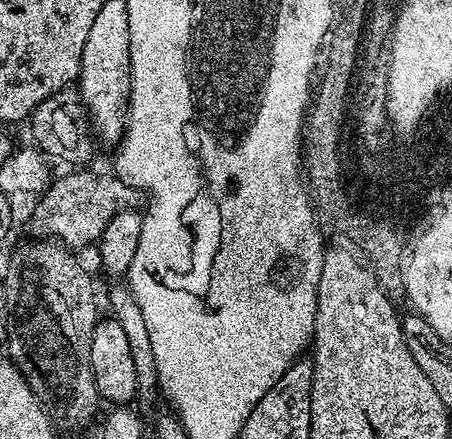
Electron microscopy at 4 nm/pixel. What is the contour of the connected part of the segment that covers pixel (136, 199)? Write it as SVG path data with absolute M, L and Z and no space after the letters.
M72 169L69 175L61 179L53 178L43 194L35 200L37 203L32 211L32 231L36 235L33 236L59 241L69 249L88 247L91 243L93 246L115 215L123 211L135 211L141 206L142 195L136 188L111 174L91 175L84 170L88 169Z

